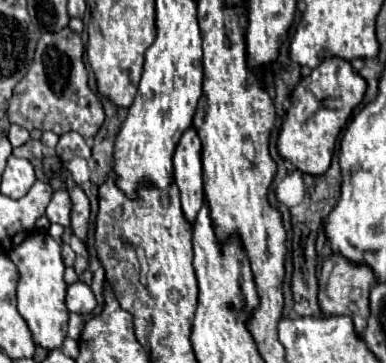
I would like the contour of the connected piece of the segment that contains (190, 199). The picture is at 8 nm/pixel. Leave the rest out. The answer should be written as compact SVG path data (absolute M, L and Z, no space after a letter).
M191 127L181 137L175 157L175 185L181 191L183 215L193 227L199 209L203 207L203 175L201 175L201 143Z

